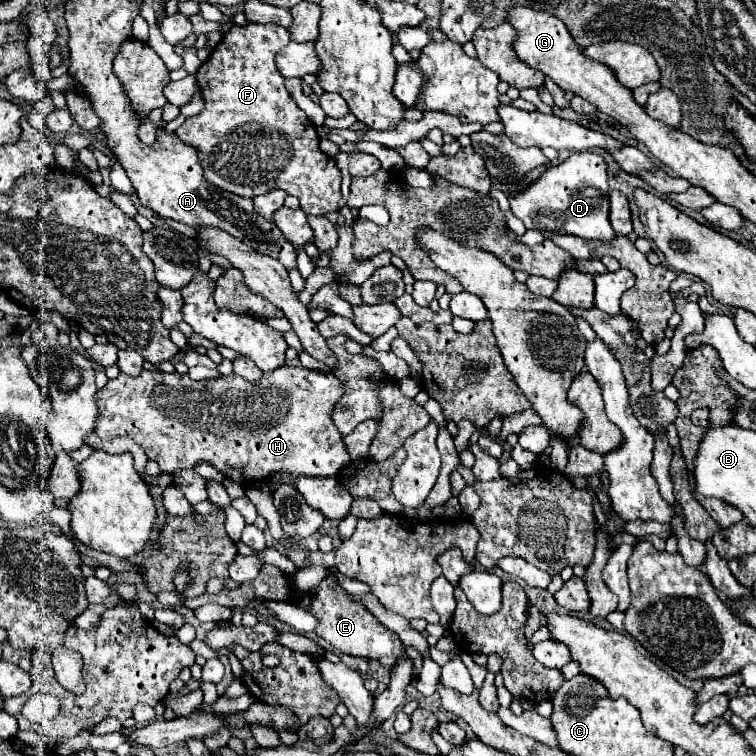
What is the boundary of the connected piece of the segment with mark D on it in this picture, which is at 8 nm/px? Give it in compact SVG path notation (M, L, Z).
M574 152L564 162L550 166L538 180L528 184L518 194L508 194L512 214L524 222L528 230L538 230L546 238L554 234L576 234L580 238L614 238L614 230L608 222L608 178L606 178L606 162L600 154L594 152Z

